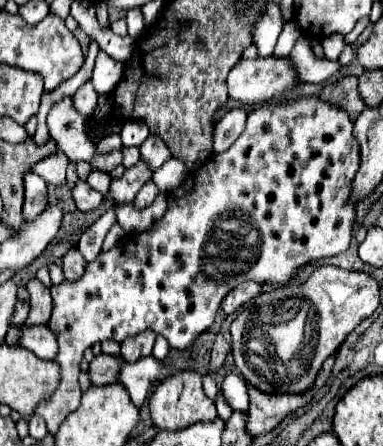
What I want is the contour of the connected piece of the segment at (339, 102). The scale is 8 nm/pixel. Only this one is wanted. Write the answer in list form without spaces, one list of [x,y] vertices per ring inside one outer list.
[[[347,76],[347,78],[341,78],[339,82],[327,84],[319,98],[329,102],[331,106],[339,106],[341,110],[345,110],[353,122],[365,110],[365,102],[357,90],[357,78],[355,76]]]

